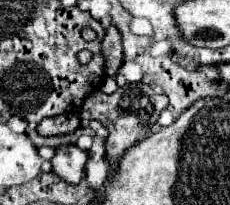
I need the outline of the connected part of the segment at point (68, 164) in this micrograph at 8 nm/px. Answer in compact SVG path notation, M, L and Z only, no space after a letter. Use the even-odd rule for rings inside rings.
M68 144L68 146L56 148L56 156L52 158L52 170L54 170L62 180L66 180L66 182L70 182L70 184L78 184L78 182L84 178L86 162L88 162L88 152L86 152L86 150L80 150L76 144Z

